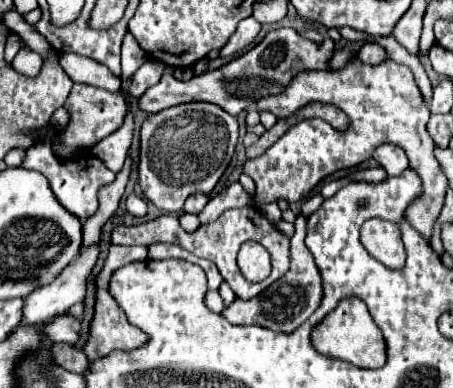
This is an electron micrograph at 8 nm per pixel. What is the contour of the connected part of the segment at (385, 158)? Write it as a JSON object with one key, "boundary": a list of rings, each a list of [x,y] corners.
{"boundary":[[[389,143],[377,147],[373,159],[387,171],[387,175],[401,175],[409,167],[409,159],[405,157],[405,151]]]}

